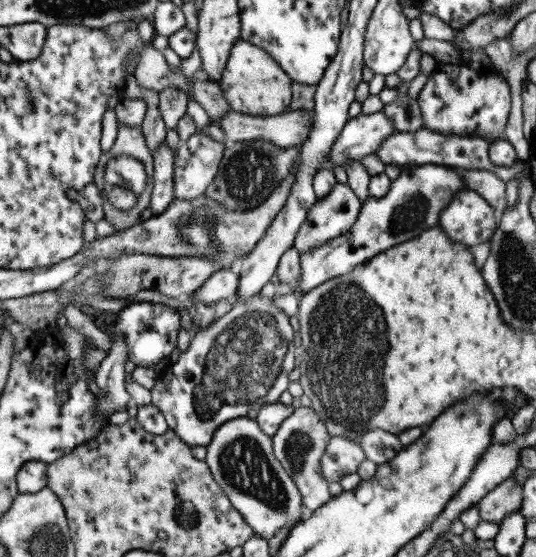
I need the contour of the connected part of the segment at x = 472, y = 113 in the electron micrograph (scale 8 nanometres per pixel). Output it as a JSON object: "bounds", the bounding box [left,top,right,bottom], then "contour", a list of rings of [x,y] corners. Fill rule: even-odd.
{"bounds":[416,62,509,143],"contour":[[[437,62],[428,75],[416,102],[420,110],[422,128],[448,136],[479,134],[491,143],[503,138],[503,129],[509,115],[509,86],[495,69],[475,71],[466,65]]]}

